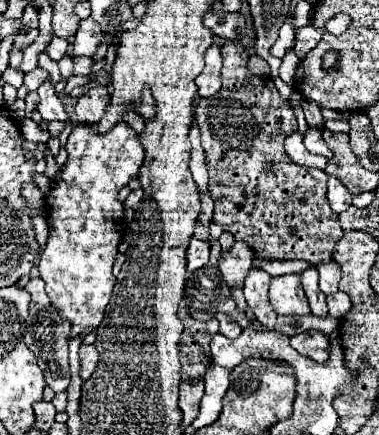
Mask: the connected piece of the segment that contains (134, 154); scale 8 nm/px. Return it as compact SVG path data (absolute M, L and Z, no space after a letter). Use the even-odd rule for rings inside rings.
M120 121L106 133L98 133L92 125L86 127L72 127L64 149L68 151L68 161L64 169L58 173L58 177L52 181L52 187L46 195L46 221L50 229L48 245L44 253L40 255L40 279L46 283L46 293L50 297L50 303L56 307L60 317L68 323L72 323L70 339L92 333L102 317L104 309L112 297L114 281L112 265L118 255L118 245L124 239L124 233L128 229L124 221L124 205L118 201L118 193L122 187L126 187L132 179L136 179L138 169L144 163L144 147L140 139L136 137L136 131Z

